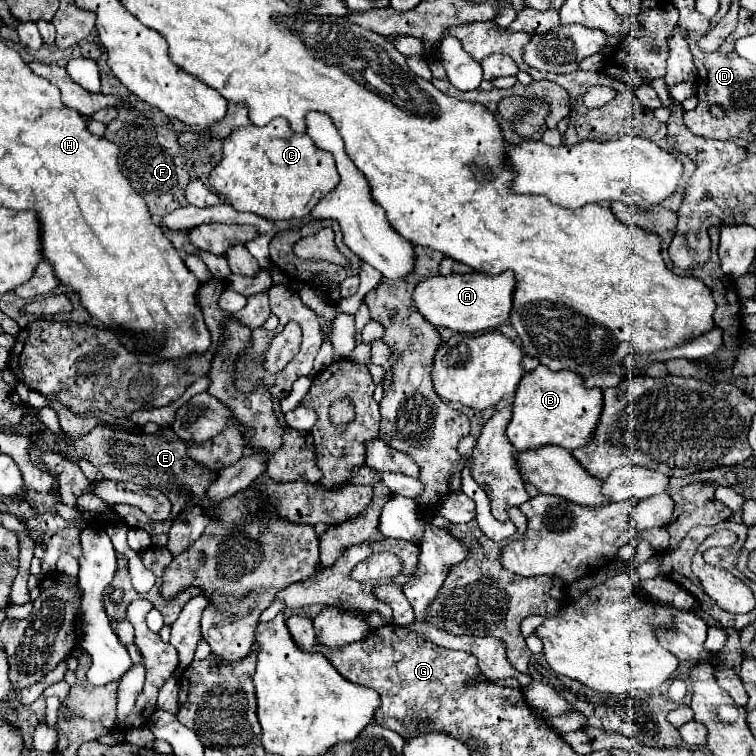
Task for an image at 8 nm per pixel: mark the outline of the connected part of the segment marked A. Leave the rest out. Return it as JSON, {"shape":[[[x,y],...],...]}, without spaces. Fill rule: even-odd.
{"shape":[[[506,270],[496,276],[488,276],[484,272],[470,274],[454,274],[454,276],[434,276],[422,280],[414,290],[414,302],[418,312],[434,326],[446,326],[456,332],[476,334],[480,330],[498,328],[500,324],[510,320],[512,296],[516,288],[514,272]]]}

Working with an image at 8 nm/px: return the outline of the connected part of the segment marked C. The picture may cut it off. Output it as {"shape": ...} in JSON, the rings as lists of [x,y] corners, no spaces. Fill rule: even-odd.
{"shape":[[[284,118],[264,128],[252,124],[232,130],[222,142],[222,158],[210,170],[208,184],[238,212],[252,212],[266,220],[290,220],[310,210],[338,186],[340,176],[330,152],[320,150],[308,134],[294,134]]]}

